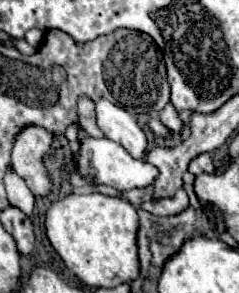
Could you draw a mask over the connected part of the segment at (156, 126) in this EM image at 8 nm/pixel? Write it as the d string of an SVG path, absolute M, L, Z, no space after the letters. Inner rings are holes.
M152 116L150 120L148 120L148 128L156 134L156 136L162 136L162 138L168 138L168 136L172 136L172 132L160 122L160 118L158 116Z

